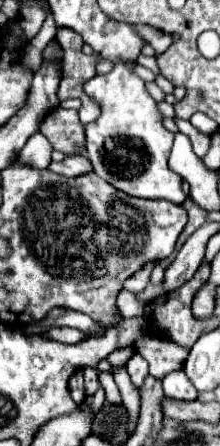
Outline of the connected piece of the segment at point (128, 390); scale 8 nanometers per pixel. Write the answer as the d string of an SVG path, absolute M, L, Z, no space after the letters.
M125 366L115 368L115 370L113 370L113 376L115 376L115 382L117 382L117 386L119 386L119 392L121 392L123 404L127 406L127 412L131 412L131 424L137 424L139 402L141 402L139 390L133 386L133 382L131 382L131 378L129 378Z

